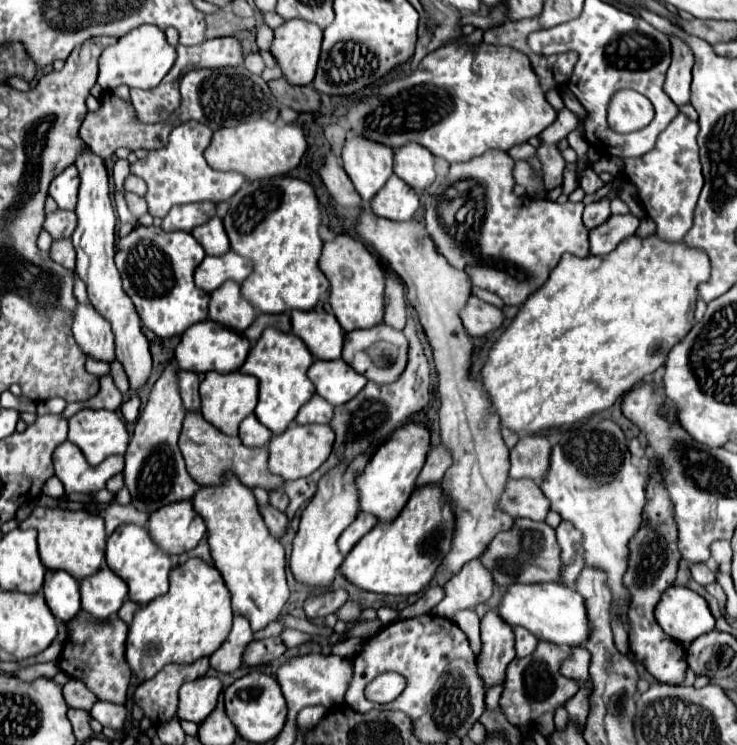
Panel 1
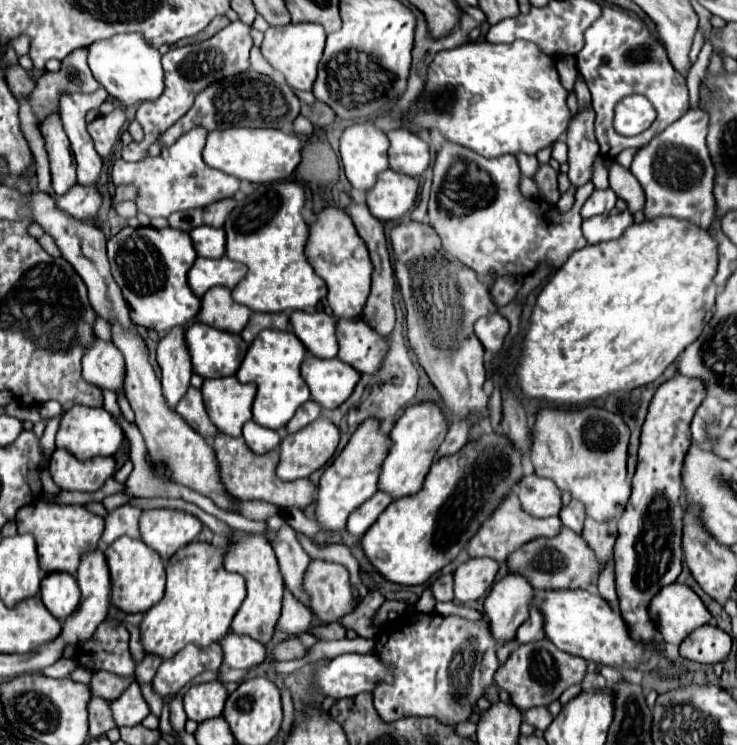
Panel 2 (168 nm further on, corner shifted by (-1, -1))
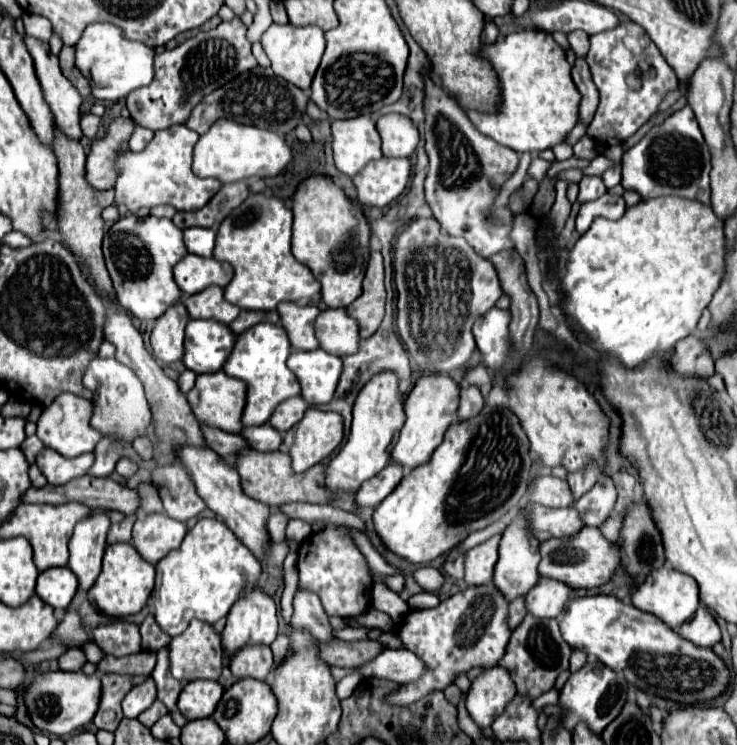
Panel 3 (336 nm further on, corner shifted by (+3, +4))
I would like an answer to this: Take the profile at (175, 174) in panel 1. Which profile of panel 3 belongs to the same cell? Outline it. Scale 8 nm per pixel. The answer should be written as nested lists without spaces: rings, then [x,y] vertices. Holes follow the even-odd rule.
[[[174,125],[162,131],[156,131],[150,145],[146,145],[144,151],[134,153],[126,151],[120,153],[116,159],[116,205],[126,205],[132,213],[136,213],[140,207],[156,207],[156,205],[172,205],[174,209],[182,211],[194,211],[202,209],[214,193],[222,187],[218,179],[200,179],[192,171],[192,151],[198,141],[198,133],[186,129],[184,125]]]

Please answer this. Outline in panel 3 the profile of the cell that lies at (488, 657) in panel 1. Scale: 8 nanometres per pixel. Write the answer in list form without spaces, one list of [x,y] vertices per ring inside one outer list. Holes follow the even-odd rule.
[[[510,525],[502,533],[500,559],[494,567],[494,587],[510,603],[524,597],[538,583],[538,539],[530,537],[522,525]]]

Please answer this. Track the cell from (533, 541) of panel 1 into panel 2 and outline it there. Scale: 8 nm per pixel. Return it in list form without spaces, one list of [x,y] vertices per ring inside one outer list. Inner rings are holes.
[[[562,528],[562,532],[554,538],[536,538],[520,546],[514,554],[510,554],[506,564],[510,572],[526,576],[536,590],[584,590],[598,578],[598,562],[594,562],[594,554],[590,554],[586,540],[566,528]]]

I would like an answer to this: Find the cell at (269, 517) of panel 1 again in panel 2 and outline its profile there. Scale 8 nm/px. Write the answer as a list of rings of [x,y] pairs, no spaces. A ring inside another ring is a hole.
[[[290,526],[280,528],[274,542],[272,542],[272,548],[274,548],[276,558],[280,562],[280,572],[284,576],[286,588],[294,594],[294,598],[298,602],[302,602],[308,608],[310,598],[306,598],[302,578],[304,578],[304,572],[308,568],[310,556],[302,550],[302,546],[296,538],[296,532]]]

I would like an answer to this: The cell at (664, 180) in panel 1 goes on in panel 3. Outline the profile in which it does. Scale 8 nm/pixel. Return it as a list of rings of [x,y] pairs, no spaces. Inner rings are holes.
[[[684,107],[676,113],[672,113],[662,125],[654,127],[652,131],[646,133],[646,137],[630,147],[624,153],[622,159],[622,187],[626,191],[636,191],[642,199],[656,199],[656,197],[684,197],[684,199],[694,199],[704,205],[710,205],[710,149],[706,147],[706,141],[702,137],[702,131],[698,127],[698,121],[692,113],[690,107]]]

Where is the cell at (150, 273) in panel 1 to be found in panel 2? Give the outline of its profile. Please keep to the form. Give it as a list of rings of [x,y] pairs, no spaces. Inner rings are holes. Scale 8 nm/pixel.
[[[126,226],[108,240],[108,260],[112,276],[122,288],[130,306],[130,318],[136,326],[168,332],[174,326],[192,322],[200,310],[200,298],[192,294],[186,274],[196,260],[192,240],[186,232],[170,226],[156,230],[152,226]]]

